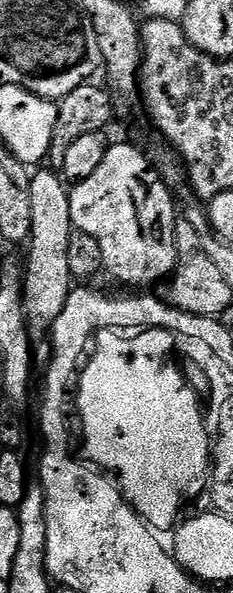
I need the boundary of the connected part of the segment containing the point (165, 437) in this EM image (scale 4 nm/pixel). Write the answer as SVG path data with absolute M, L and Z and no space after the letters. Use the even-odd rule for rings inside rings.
M100 335L100 355L96 355L84 376L83 395L74 401L79 426L87 428L87 438L82 443L88 454L87 462L97 463L92 464L97 468L105 467L100 468L105 472L113 471L108 473L114 476L124 498L157 532L171 532L177 526L184 502L198 494L203 483L205 486L212 462L213 447L206 447L210 431L204 424L201 396L188 383L185 372L176 367L179 367L177 360L168 354L168 335L140 335L132 343L116 339L116 335Z

